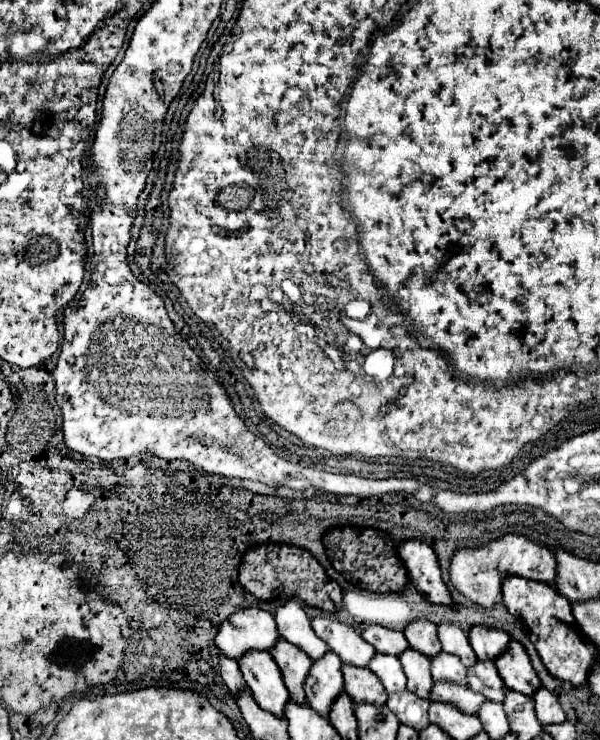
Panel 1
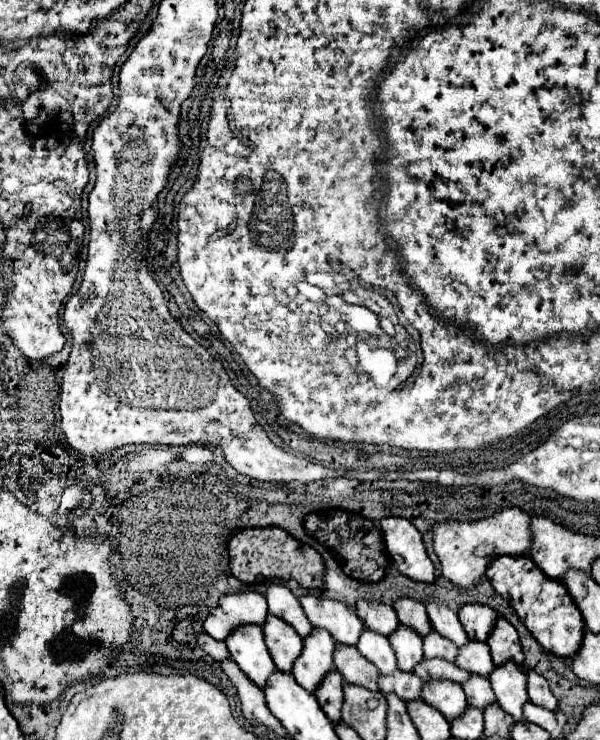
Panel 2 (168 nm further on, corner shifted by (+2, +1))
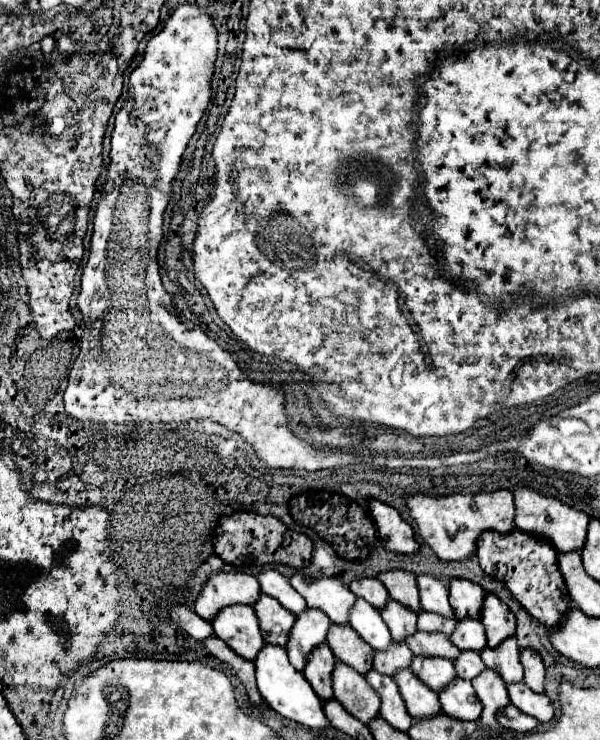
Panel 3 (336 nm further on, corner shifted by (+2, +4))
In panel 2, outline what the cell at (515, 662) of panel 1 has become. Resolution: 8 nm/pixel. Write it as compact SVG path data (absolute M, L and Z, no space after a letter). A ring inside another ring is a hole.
M497 617L491 635L487 637L487 645L491 649L491 657L495 665L503 665L507 661L515 661L523 665L523 653L521 653L521 643L515 627L505 619Z

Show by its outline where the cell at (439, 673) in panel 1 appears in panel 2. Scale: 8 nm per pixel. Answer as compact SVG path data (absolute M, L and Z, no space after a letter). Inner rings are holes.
M431 631L429 635L423 637L423 653L425 657L443 657L447 661L455 661L457 645L441 637L437 631Z

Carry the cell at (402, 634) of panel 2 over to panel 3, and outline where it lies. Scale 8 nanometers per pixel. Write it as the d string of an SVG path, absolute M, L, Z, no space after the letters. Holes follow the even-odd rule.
M391 598L387 602L387 606L381 610L381 616L383 616L387 628L391 630L393 642L401 644L417 630L417 614Z

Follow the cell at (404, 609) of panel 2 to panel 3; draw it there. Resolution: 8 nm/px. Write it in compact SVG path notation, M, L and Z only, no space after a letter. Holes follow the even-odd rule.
M391 570L391 572L381 572L379 580L385 584L385 588L389 590L389 596L395 602L403 602L403 606L407 606L413 612L421 612L421 604L419 604L419 588L417 588L417 580L413 574L409 572L401 572L401 570Z

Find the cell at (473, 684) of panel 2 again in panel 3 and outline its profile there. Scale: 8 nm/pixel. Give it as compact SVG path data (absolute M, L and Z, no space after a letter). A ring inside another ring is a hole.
M469 650L461 652L461 656L453 664L455 664L457 676L463 678L463 680L473 680L485 670L481 656L477 652L469 652Z

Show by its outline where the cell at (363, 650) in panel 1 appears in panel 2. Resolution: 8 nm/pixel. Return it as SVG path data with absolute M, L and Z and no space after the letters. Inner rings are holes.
M303 595L299 597L303 611L313 627L323 627L331 633L331 637L345 645L357 645L359 631L363 631L363 621L355 613L353 607L343 605L341 601L327 597Z

